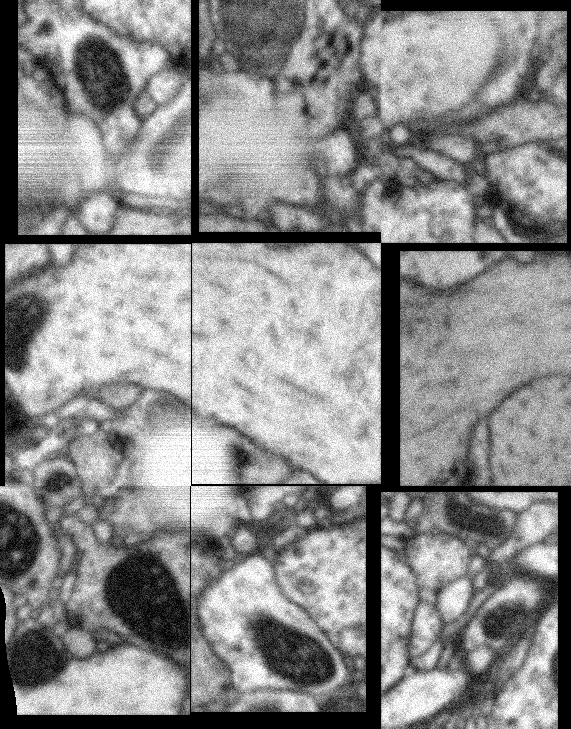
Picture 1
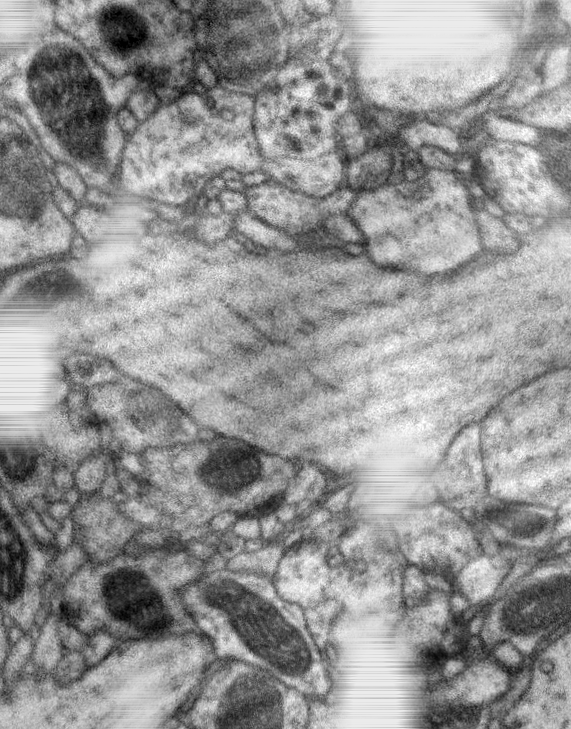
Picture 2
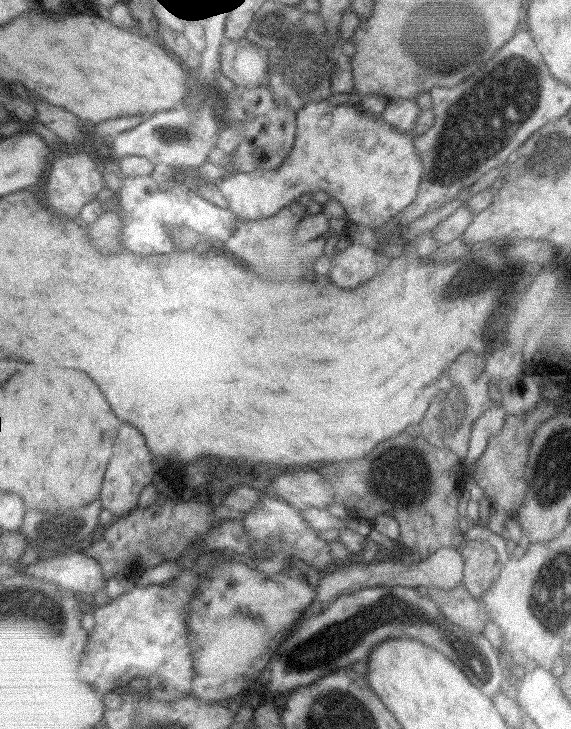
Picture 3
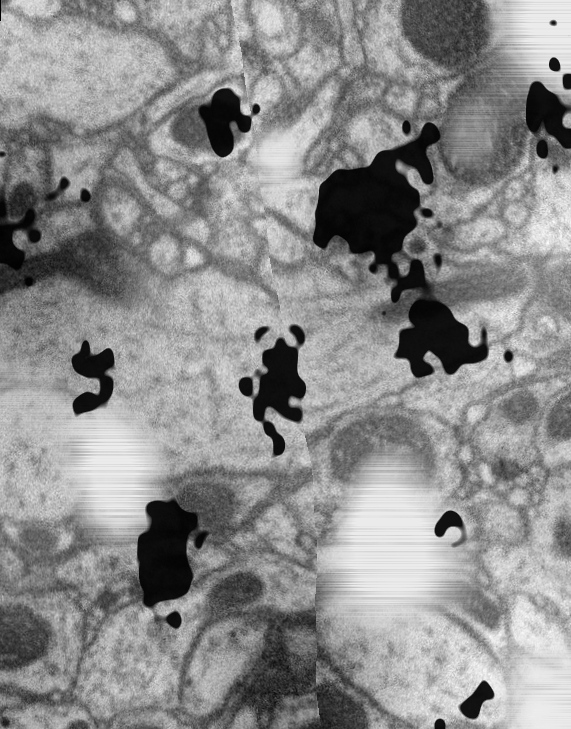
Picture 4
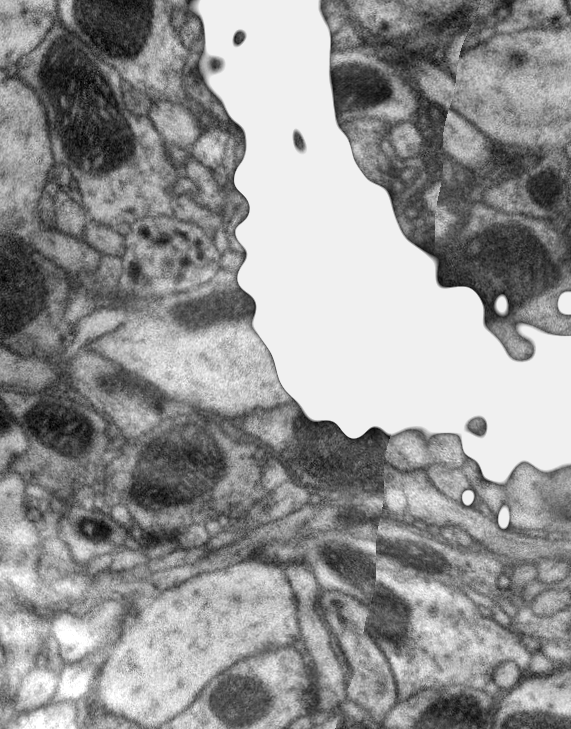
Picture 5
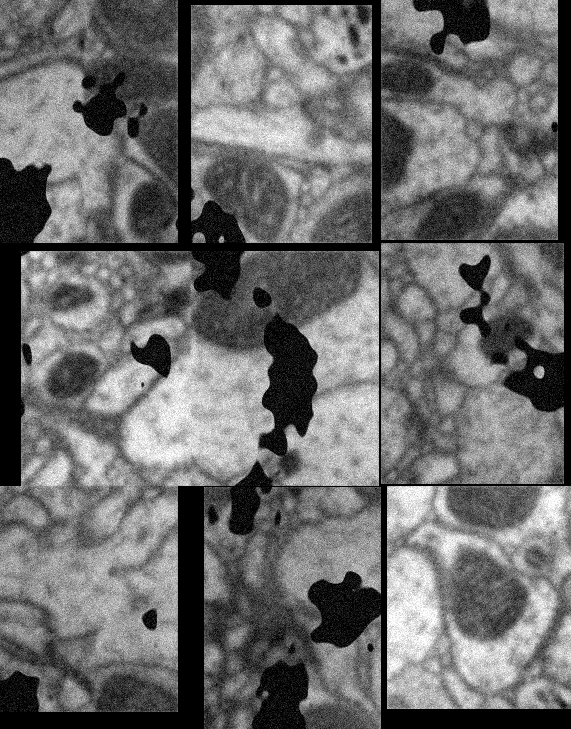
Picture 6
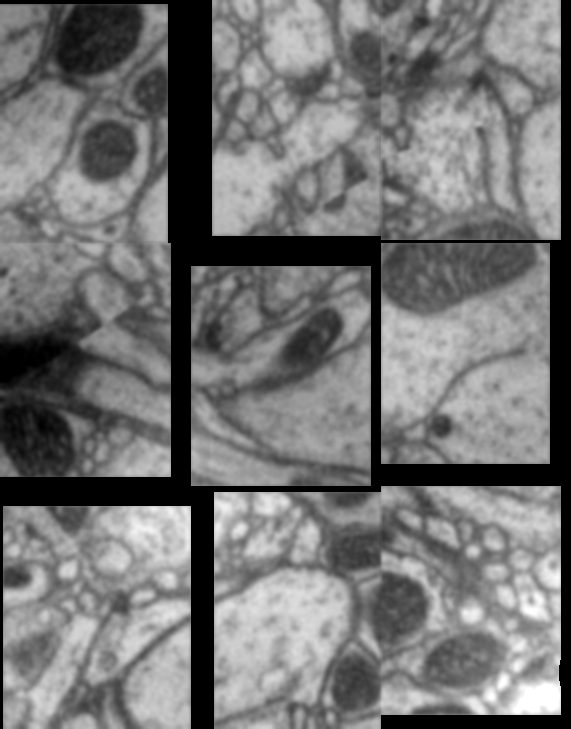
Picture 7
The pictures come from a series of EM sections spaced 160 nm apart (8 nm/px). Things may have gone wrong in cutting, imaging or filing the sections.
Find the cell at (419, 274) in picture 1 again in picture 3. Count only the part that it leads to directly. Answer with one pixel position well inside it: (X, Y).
(148, 209)

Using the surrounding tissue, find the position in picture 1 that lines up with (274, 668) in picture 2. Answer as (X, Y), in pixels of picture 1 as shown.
(279, 675)

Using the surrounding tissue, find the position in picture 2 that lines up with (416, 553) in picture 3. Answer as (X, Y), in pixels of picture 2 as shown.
(182, 540)

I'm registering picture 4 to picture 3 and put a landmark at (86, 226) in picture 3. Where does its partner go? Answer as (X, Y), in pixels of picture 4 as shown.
(119, 253)

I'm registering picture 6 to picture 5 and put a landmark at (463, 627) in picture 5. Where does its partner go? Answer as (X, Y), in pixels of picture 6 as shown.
(443, 141)

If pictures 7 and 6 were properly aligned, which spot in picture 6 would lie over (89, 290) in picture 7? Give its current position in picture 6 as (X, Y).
(274, 58)

